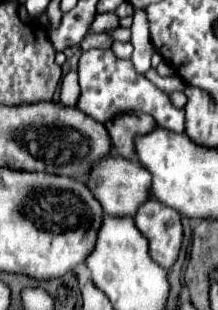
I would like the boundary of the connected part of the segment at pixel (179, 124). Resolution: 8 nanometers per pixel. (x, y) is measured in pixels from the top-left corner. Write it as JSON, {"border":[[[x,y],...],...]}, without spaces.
{"border":[[[87,50],[79,58],[79,86],[81,94],[77,100],[77,108],[91,116],[93,120],[107,122],[115,114],[127,112],[145,112],[153,116],[159,128],[183,134],[185,132],[185,112],[175,108],[165,92],[153,86],[145,76],[137,74],[131,60],[121,60],[113,54],[113,50]]]}

